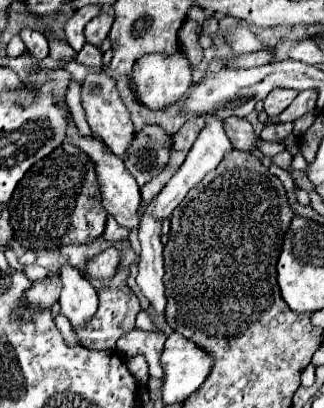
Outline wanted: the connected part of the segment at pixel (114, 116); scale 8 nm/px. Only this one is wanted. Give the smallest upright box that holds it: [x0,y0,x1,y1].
[82,71,134,157]

